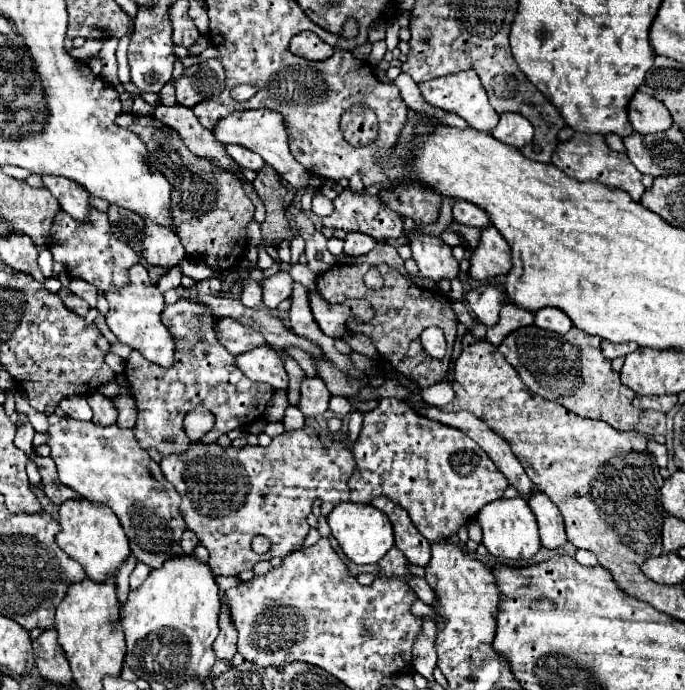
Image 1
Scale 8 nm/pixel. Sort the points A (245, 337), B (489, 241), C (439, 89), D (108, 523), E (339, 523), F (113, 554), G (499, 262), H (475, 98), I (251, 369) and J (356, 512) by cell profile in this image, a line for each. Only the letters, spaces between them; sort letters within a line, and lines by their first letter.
A
B G
C H
D F
E J
I

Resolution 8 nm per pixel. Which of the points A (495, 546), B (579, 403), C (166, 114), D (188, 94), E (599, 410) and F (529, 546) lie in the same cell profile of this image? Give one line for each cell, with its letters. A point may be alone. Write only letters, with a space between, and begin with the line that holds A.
A F
B E
C
D

